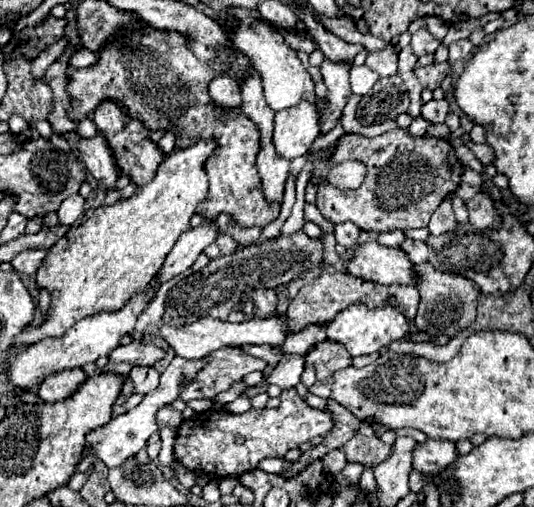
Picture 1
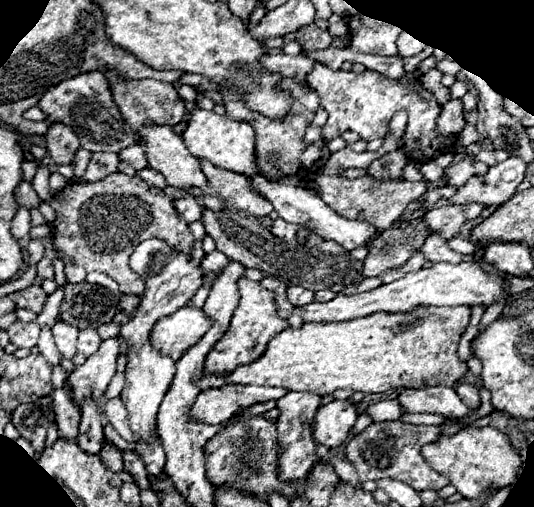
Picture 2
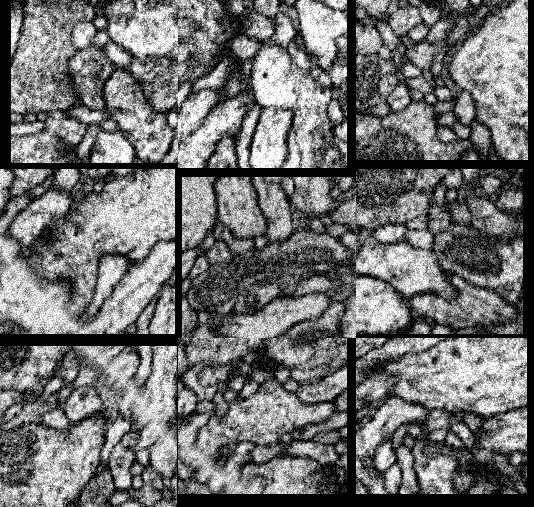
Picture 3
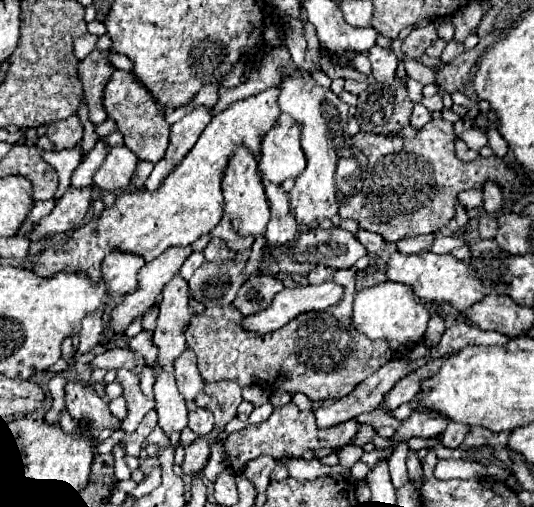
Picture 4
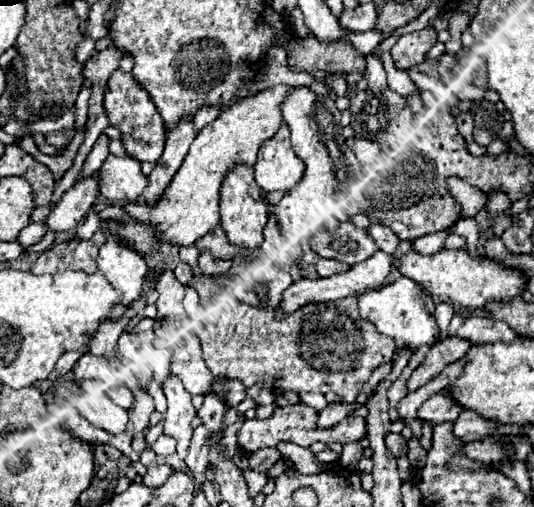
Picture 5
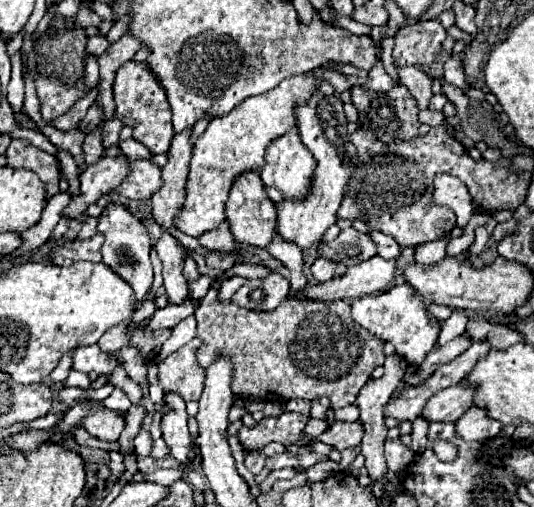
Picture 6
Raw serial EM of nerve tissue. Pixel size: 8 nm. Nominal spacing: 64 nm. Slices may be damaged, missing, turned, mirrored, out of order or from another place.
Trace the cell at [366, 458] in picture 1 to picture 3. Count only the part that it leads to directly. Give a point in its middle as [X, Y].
[331, 438]

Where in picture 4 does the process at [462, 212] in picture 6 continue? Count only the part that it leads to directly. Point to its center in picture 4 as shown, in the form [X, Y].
[471, 198]

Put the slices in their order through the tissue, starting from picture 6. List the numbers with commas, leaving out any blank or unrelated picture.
6, 5, 4, 3, 2, 1

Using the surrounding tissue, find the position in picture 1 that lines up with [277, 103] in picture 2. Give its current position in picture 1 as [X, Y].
[354, 386]

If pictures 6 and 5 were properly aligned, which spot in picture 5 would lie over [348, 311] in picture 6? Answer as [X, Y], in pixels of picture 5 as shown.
[353, 306]

